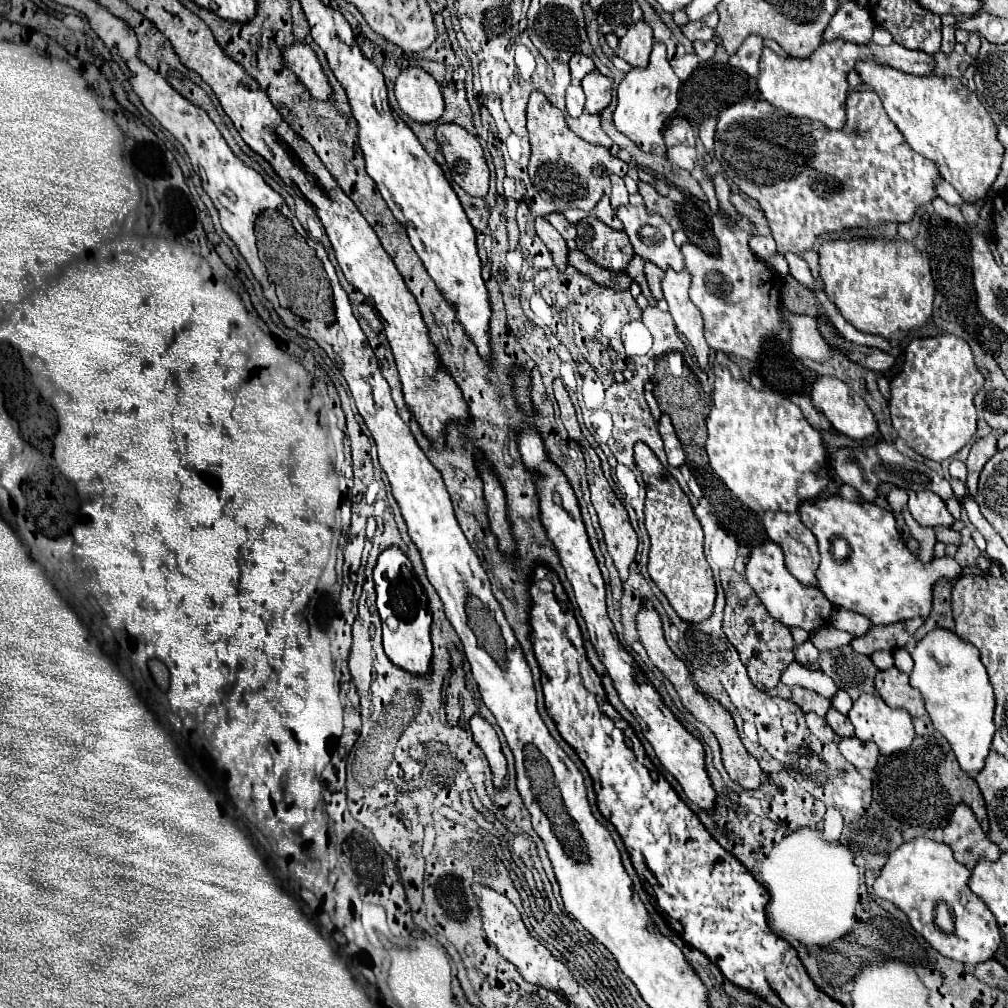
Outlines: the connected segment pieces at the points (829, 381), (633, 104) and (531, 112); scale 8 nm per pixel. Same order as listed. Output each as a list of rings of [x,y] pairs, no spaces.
[[[819,377],[813,383],[811,399],[839,433],[855,441],[869,439],[879,431],[877,419],[867,403],[839,379]]]
[[[655,43],[651,51],[649,65],[643,69],[631,69],[617,87],[617,109],[613,113],[615,127],[627,135],[641,151],[663,155],[665,157],[665,139],[663,129],[671,121],[679,105],[679,87],[681,81],[673,73],[667,61],[667,49],[663,43]]]
[[[533,91],[527,105],[527,129],[531,139],[529,177],[533,187],[545,201],[551,201],[559,211],[585,209],[591,211],[611,187],[609,177],[627,173],[627,163],[613,157],[605,147],[593,145],[577,137],[565,123],[563,113],[547,101],[541,91]]]

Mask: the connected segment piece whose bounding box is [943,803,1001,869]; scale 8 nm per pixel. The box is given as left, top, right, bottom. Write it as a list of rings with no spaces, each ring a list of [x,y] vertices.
[[[965,803],[955,807],[949,825],[943,829],[943,843],[947,843],[953,849],[955,859],[969,869],[973,869],[981,857],[995,861],[1001,855],[997,845],[989,841],[973,811],[965,807]]]

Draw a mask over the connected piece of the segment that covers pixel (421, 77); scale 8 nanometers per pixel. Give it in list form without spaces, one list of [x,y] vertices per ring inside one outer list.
[[[421,67],[401,71],[395,81],[395,97],[401,111],[417,123],[435,123],[445,111],[437,81]]]

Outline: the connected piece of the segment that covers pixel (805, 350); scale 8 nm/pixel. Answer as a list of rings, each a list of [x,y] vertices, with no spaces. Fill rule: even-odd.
[[[787,309],[783,313],[791,325],[791,349],[793,349],[795,357],[799,357],[799,359],[807,357],[817,363],[825,363],[825,361],[833,359],[833,349],[821,339],[815,317],[795,315]]]

